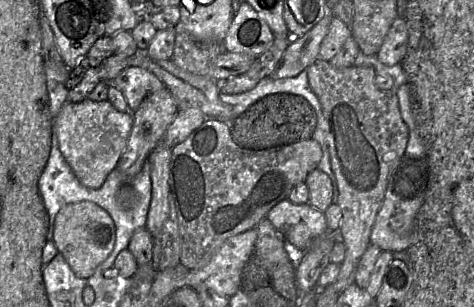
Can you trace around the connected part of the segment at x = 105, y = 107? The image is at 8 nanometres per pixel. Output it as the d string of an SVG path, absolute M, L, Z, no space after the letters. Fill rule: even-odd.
M109 100L66 102L53 118L52 132L58 147L76 178L85 187L97 189L108 174L117 167L130 137L134 118L132 113L117 110Z

